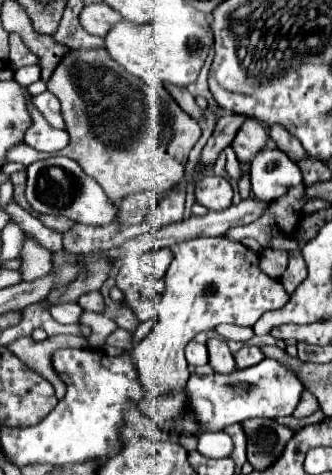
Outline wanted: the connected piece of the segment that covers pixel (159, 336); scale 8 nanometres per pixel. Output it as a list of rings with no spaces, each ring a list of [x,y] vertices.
[[[219,236],[219,238],[193,238],[189,242],[173,244],[171,252],[173,252],[173,262],[165,274],[167,290],[157,306],[159,322],[149,332],[149,336],[143,338],[131,350],[131,356],[137,364],[139,380],[141,380],[143,388],[147,390],[147,400],[141,404],[141,410],[155,424],[163,424],[163,422],[171,420],[171,416],[179,416],[179,412],[183,412],[183,384],[187,382],[187,376],[189,376],[189,368],[187,368],[187,360],[183,356],[183,350],[195,338],[197,332],[213,330],[217,324],[223,324],[223,322],[239,324],[239,326],[253,326],[261,318],[261,314],[265,314],[269,310],[283,308],[289,300],[289,294],[283,288],[281,280],[267,276],[259,268],[259,254],[255,254],[253,250],[245,248],[239,242],[231,242],[223,236]]]

